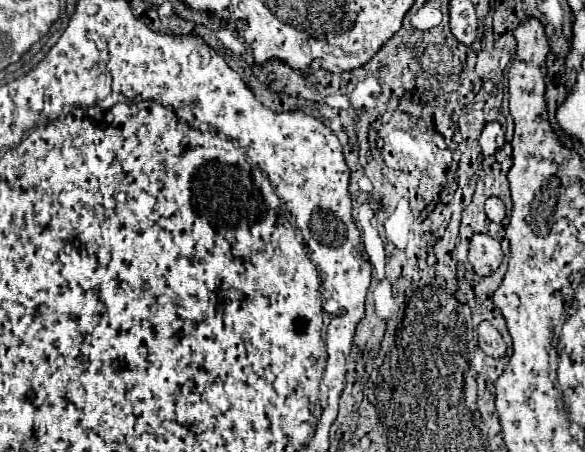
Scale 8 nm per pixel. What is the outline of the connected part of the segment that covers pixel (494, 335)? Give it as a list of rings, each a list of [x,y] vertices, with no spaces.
[[[482,322],[478,326],[478,344],[484,350],[484,354],[488,354],[492,358],[506,356],[506,344],[504,344],[500,332],[490,322]]]

